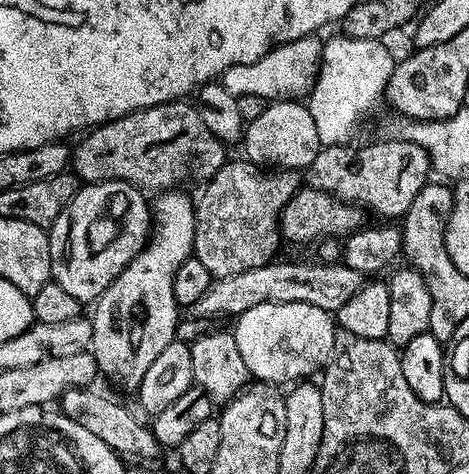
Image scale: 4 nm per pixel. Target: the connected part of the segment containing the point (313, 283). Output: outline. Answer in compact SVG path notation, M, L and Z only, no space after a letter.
M273 261L262 265L258 269L247 269L246 272L237 273L230 277L213 278L210 289L206 289L206 293L202 293L202 297L198 297L192 302L190 308L191 318L212 321L215 315L237 317L246 312L246 310L253 308L254 305L265 305L267 302L305 302L335 313L338 309L342 309L342 305L346 305L346 301L350 301L350 297L354 297L354 293L358 293L358 289L363 287L366 282L365 276L360 275L358 269L350 269L342 261L315 261L316 263L280 262Z

